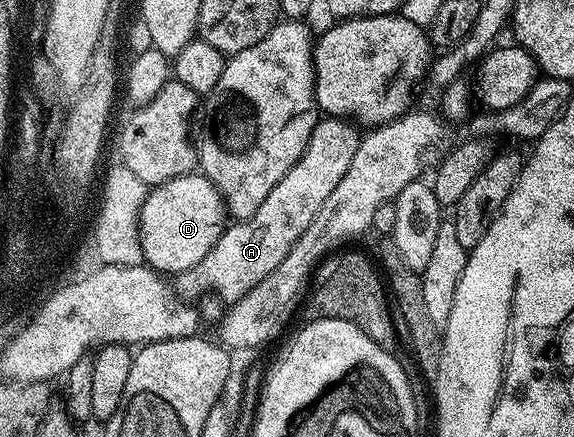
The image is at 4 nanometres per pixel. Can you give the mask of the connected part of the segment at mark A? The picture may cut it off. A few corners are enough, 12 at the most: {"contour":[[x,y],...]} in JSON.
{"contour":[[346,118],[319,119],[250,220],[210,251],[239,300],[284,262],[356,155]]}

